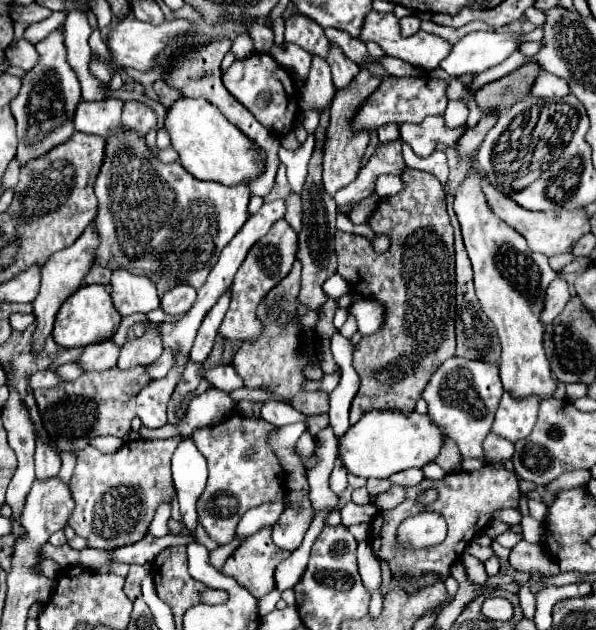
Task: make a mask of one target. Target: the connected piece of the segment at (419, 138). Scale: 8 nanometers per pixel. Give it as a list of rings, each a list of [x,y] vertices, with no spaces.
[[[425,118],[425,122],[419,124],[401,124],[401,140],[407,142],[417,156],[429,156],[433,154],[439,146],[443,148],[453,148],[457,146],[457,138],[467,130],[465,126],[459,128],[447,128],[445,118]]]

